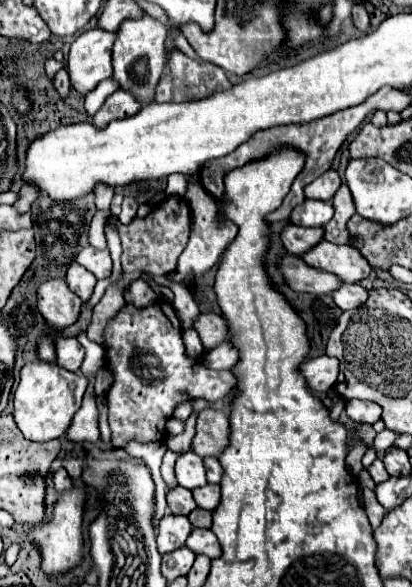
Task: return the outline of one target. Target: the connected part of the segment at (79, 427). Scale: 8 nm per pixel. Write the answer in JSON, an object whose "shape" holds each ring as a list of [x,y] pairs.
{"shape":[[[89,377],[89,387],[83,397],[81,409],[75,413],[73,423],[65,435],[71,443],[95,443],[99,439],[99,425],[97,425],[97,405],[95,405],[95,393],[93,393],[95,377]]]}

